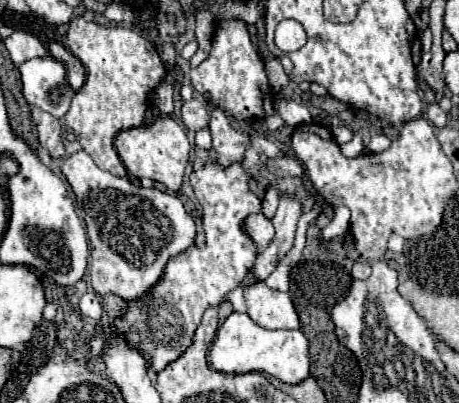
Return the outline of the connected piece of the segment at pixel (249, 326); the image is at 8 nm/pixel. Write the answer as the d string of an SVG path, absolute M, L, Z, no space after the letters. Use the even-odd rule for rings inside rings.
M232 313L224 325L218 329L208 361L212 369L220 373L248 373L248 371L264 371L268 375L278 377L284 383L296 385L302 383L310 375L310 357L308 357L308 339L300 329L264 329L256 325L246 313Z

